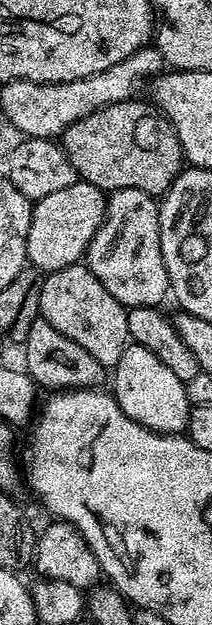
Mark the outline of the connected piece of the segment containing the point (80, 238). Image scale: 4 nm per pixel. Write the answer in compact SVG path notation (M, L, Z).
M78 180L35 202L31 231L27 231L28 264L48 275L63 267L78 264L89 249L97 228L105 221L107 194L104 189Z

